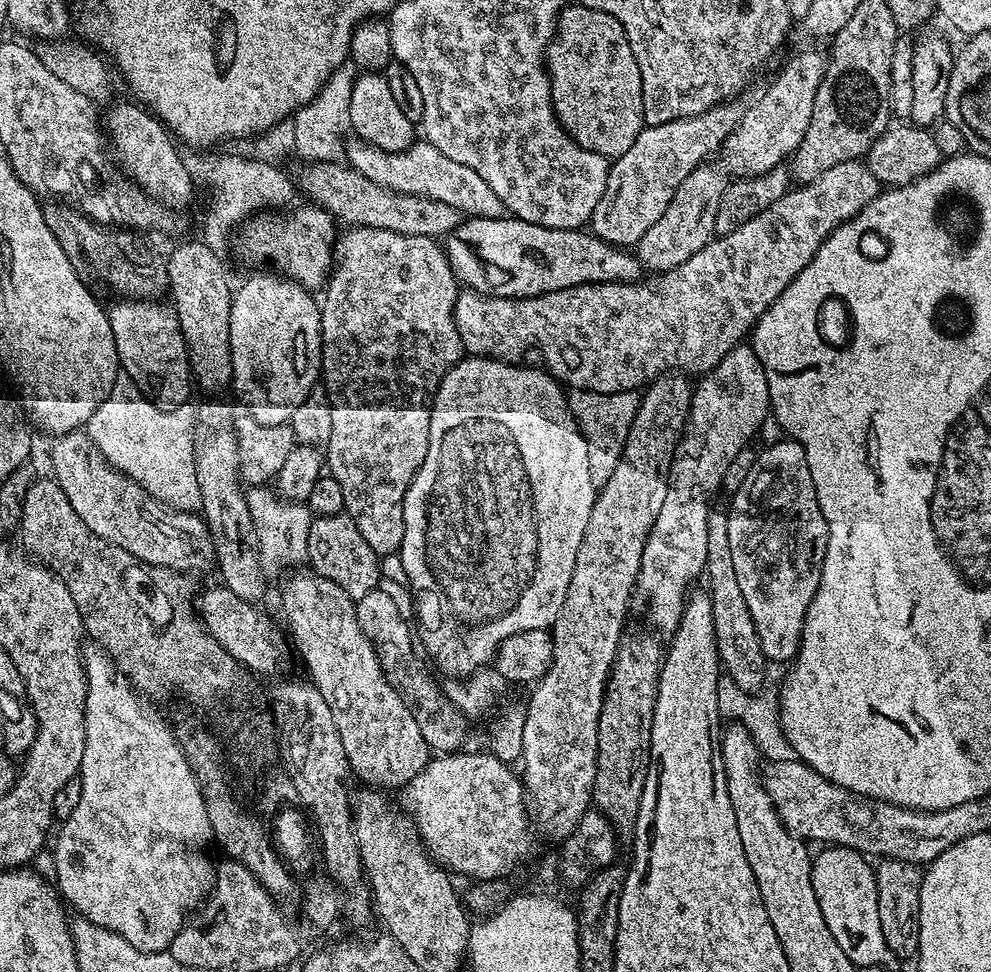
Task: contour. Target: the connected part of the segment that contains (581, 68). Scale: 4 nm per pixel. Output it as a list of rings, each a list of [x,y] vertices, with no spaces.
[[[582,2],[569,3],[567,8],[560,11],[556,32],[548,43],[546,67],[548,80],[552,83],[552,105],[556,119],[571,140],[586,150],[594,150],[609,158],[626,154],[626,150],[634,146],[634,138],[638,138],[641,128],[645,127],[642,74],[638,70],[634,50],[630,50],[626,30],[618,18],[608,12],[588,8]]]

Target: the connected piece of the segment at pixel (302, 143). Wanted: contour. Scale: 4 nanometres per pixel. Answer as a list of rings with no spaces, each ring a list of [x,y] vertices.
[[[351,60],[345,61],[342,66],[336,68],[319,94],[293,113],[295,155],[304,159],[305,163],[318,161],[341,163],[345,159],[346,137],[351,131],[350,99],[357,75],[356,64]]]

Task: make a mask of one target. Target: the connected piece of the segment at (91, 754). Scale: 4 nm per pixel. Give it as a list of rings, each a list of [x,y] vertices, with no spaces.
[[[85,647],[82,652],[84,673],[88,675],[88,693],[84,703],[86,750],[82,750],[82,762],[78,773],[78,779],[82,782],[82,798],[78,798],[78,806],[74,806],[74,814],[63,817],[61,824],[64,825],[61,826],[60,833],[58,828],[54,836],[54,844],[56,840],[54,884],[61,897],[69,905],[72,903],[80,911],[77,913],[83,919],[94,922],[106,930],[114,930],[114,934],[126,938],[126,942],[130,942],[130,946],[138,950],[162,952],[171,946],[178,930],[186,923],[186,917],[203,901],[211,889],[214,879],[214,860],[204,853],[204,847],[212,840],[210,818],[206,818],[206,802],[202,798],[200,784],[190,770],[188,760],[184,756],[184,751],[180,749],[180,743],[176,740],[175,731],[170,727],[169,722],[167,724],[150,705],[143,704],[148,702],[142,699],[141,693],[132,687],[130,681],[121,672],[116,671],[116,663],[105,654],[103,648],[91,647]]]

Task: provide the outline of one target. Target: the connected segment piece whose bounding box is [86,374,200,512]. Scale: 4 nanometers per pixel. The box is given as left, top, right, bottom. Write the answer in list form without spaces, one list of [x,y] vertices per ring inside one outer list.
[[[120,374],[88,419],[86,431],[117,472],[145,488],[160,503],[190,512],[199,505],[200,491],[192,445],[194,416],[184,411],[188,410],[165,410],[148,399],[129,376]]]

